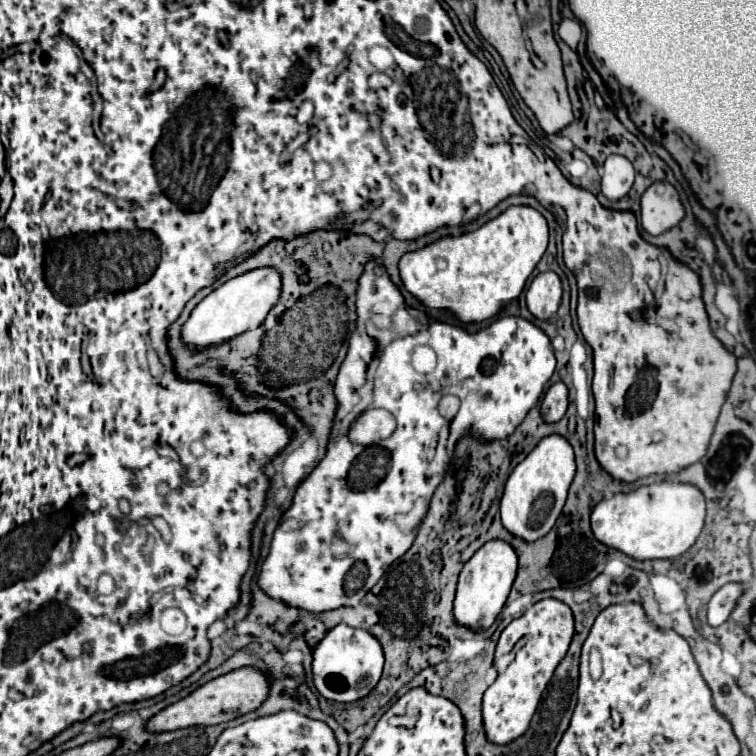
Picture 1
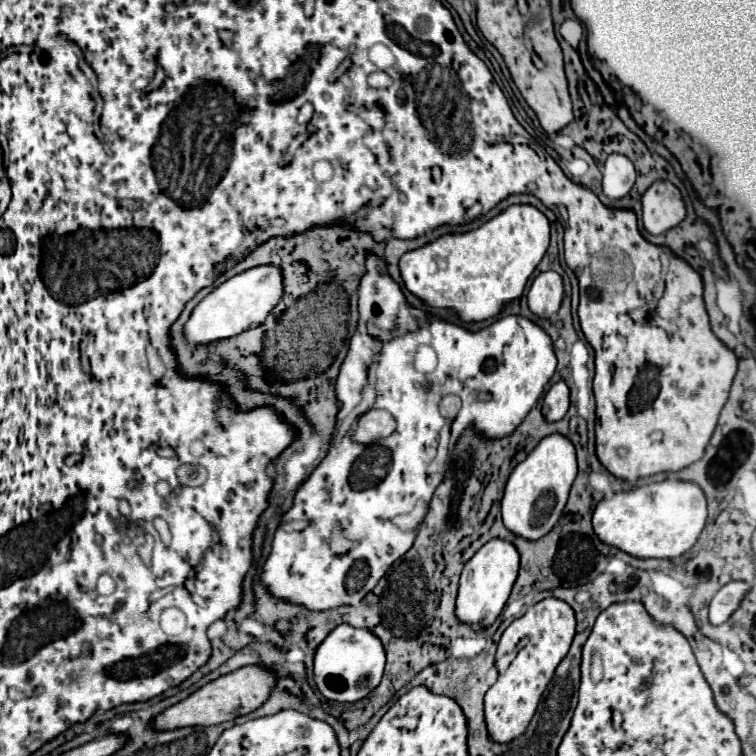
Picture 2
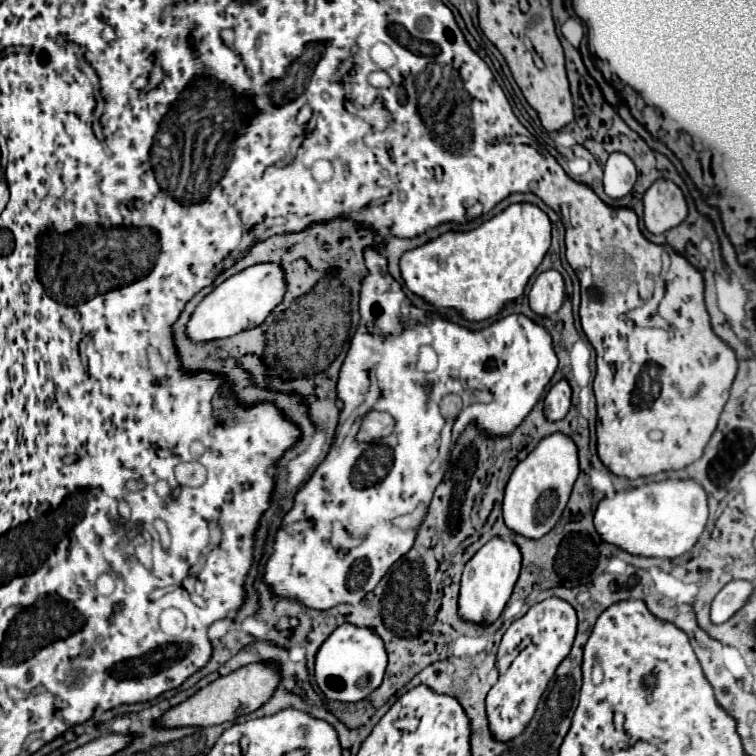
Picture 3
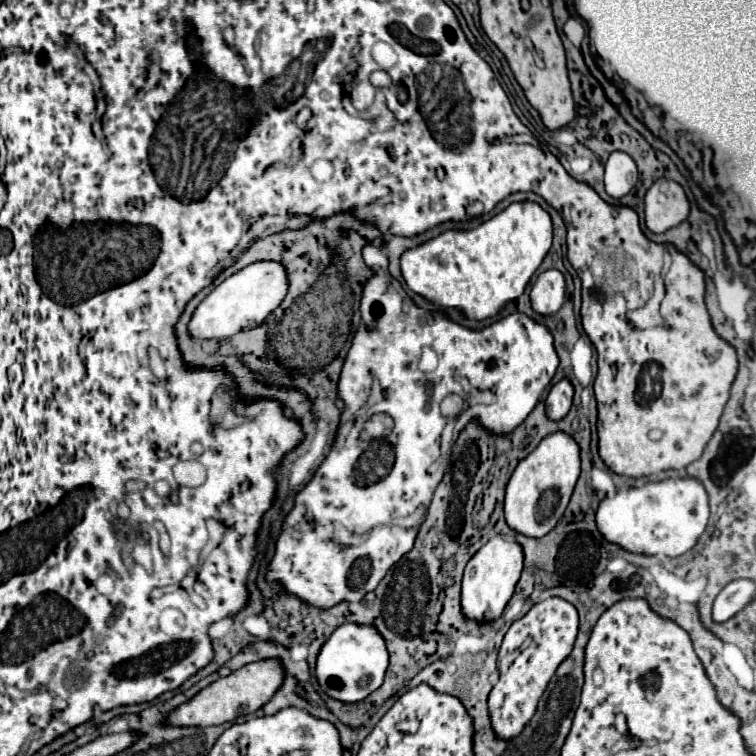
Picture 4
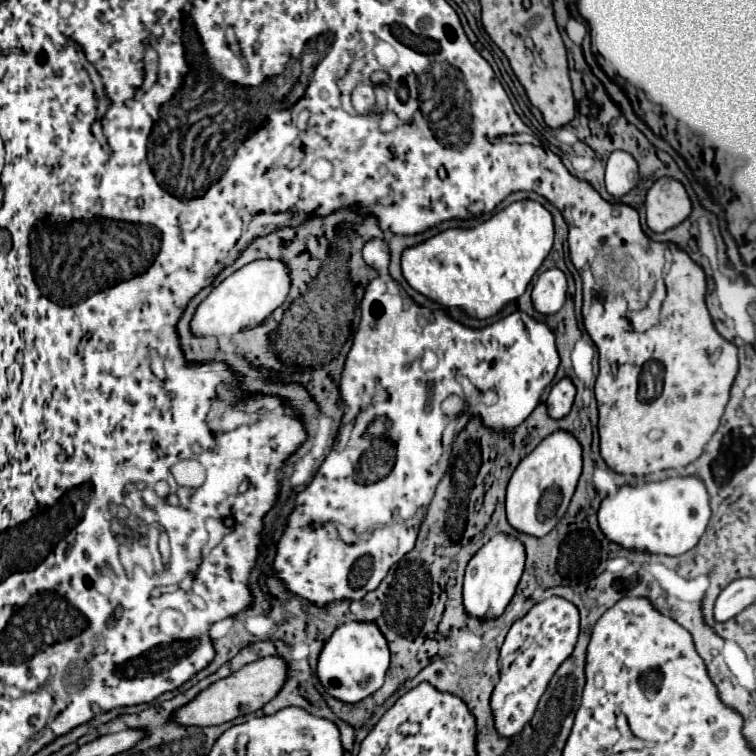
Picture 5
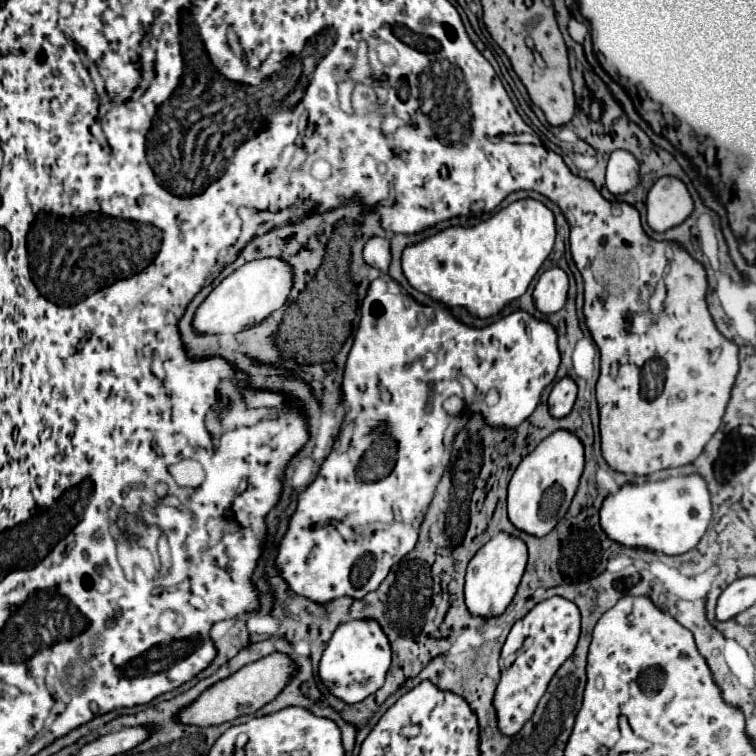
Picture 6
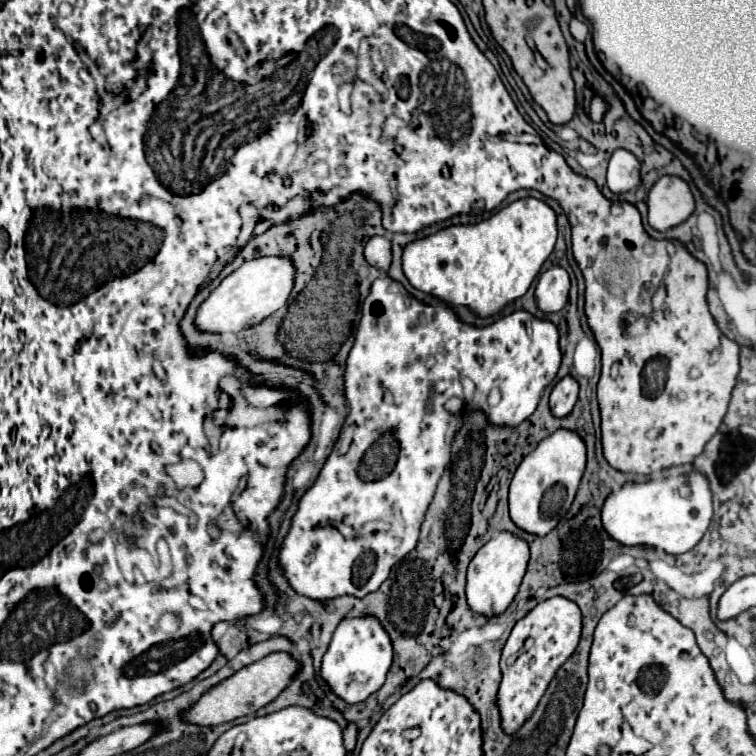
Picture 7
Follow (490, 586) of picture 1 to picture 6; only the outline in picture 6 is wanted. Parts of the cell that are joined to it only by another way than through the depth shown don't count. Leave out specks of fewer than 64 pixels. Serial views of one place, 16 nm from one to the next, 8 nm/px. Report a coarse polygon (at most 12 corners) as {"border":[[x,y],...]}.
{"border":[[494,534],[468,564],[468,610],[500,616],[526,572],[528,546]]}

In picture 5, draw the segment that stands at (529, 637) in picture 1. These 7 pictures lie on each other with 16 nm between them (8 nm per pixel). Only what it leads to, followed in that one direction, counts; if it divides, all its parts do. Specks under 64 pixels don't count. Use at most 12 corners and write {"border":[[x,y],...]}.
{"border":[[578,608],[516,620],[500,648],[496,730],[518,734],[572,654]]}

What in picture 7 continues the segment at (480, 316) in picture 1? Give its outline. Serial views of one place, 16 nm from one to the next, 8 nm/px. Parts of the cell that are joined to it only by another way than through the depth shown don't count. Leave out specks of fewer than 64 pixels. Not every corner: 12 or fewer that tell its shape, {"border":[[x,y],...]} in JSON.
{"border":[[520,198],[404,248],[410,284],[478,316],[524,296],[556,212]]}

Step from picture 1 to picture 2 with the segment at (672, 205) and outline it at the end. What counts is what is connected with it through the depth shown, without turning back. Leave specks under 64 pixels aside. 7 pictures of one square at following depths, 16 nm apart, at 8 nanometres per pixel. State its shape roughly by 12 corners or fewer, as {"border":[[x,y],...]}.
{"border":[[656,180],[642,196],[642,222],[662,234],[686,218],[682,192]]}

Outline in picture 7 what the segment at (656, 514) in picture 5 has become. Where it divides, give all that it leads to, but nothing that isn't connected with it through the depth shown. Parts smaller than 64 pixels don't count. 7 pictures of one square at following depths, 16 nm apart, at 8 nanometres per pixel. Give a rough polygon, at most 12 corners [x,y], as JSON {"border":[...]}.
{"border":[[702,472],[626,482],[602,506],[626,546],[684,554],[714,514]]}

